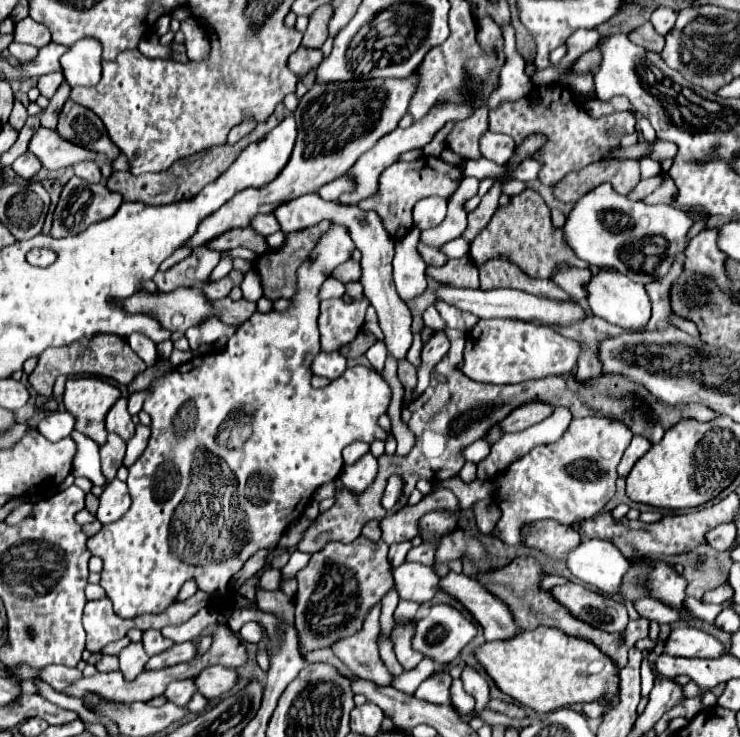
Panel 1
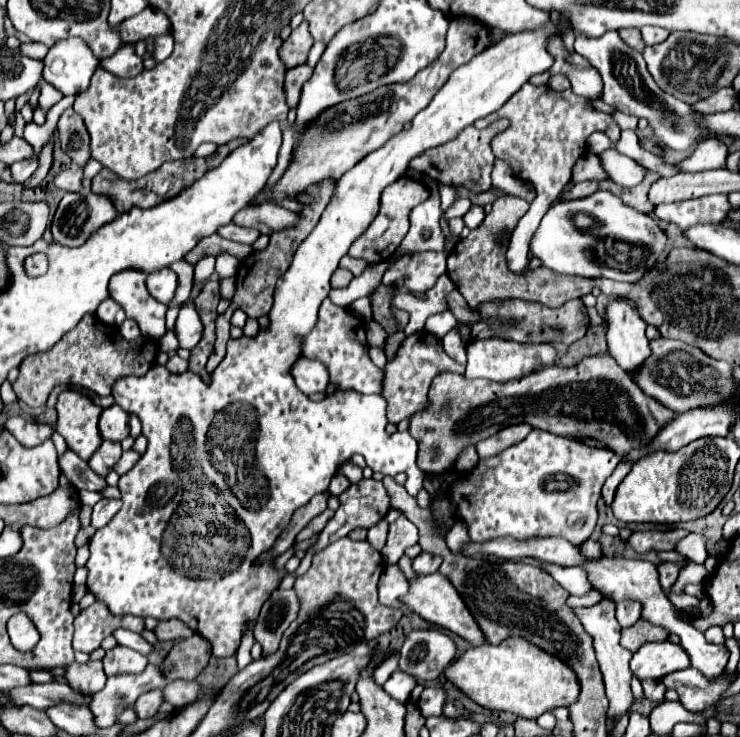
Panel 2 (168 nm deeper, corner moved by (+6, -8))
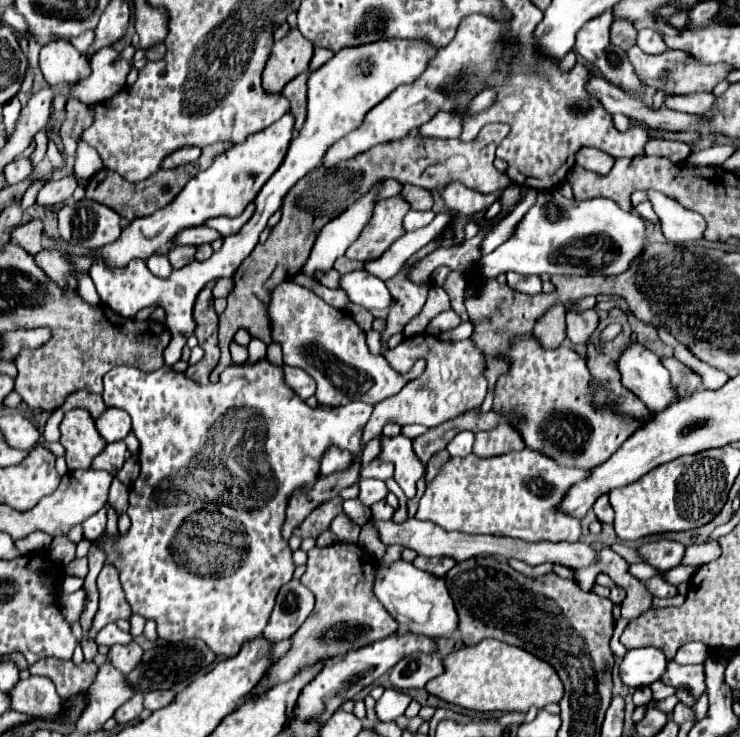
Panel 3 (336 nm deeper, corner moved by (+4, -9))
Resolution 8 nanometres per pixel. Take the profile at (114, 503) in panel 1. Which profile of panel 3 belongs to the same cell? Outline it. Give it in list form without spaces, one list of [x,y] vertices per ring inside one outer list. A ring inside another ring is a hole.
[[[107,508],[95,512],[91,518],[87,518],[81,526],[83,526],[83,538],[85,540],[97,540],[107,524]]]

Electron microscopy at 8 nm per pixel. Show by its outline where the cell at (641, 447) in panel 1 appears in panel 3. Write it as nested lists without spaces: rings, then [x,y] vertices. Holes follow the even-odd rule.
[[[601,496],[595,504],[593,504],[593,512],[597,516],[597,520],[601,524],[613,524],[613,510],[609,506],[609,496]]]

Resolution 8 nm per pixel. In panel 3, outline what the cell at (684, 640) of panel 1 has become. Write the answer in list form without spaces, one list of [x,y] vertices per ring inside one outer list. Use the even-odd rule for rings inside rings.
[[[635,648],[627,650],[619,664],[621,682],[629,688],[649,686],[651,682],[659,680],[665,672],[667,658],[657,648]]]

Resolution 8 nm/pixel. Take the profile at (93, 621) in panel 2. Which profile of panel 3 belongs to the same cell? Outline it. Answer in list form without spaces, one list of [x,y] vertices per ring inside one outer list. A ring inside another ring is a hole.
[[[103,566],[97,578],[97,590],[99,590],[99,610],[93,620],[93,628],[89,632],[91,638],[109,622],[115,622],[119,618],[129,620],[131,608],[127,606],[127,600],[123,598],[123,588],[119,586],[119,572],[115,566]]]

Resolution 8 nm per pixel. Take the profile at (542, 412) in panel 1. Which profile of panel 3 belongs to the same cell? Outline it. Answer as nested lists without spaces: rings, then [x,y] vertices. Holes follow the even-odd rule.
[[[501,424],[501,426],[495,426],[495,430],[475,434],[473,454],[481,458],[489,458],[489,456],[507,454],[511,450],[523,450],[523,448],[525,444],[517,434],[517,430],[511,424]]]

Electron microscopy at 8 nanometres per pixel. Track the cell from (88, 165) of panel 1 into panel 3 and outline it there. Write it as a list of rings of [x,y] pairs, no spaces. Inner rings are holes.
[[[71,176],[61,178],[61,180],[51,180],[51,182],[47,182],[39,190],[35,204],[39,204],[39,206],[61,204],[61,202],[65,202],[65,200],[71,198],[71,194],[73,194],[75,188],[77,188],[77,184],[75,184],[75,178],[71,178]]]

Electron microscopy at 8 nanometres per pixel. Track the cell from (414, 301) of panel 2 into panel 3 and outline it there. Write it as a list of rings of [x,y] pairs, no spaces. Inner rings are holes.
[[[355,270],[339,278],[339,288],[347,294],[353,304],[365,310],[383,310],[391,306],[391,294],[383,280],[369,274],[367,270]]]

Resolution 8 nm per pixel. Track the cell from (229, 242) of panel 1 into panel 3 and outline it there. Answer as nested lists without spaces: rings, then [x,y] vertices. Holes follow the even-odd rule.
[[[179,246],[179,248],[173,248],[171,254],[167,254],[169,262],[173,268],[183,268],[185,264],[193,262],[195,260],[195,246]]]

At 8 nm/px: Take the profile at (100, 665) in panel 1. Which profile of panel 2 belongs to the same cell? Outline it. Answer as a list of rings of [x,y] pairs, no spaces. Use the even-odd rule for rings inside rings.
[[[87,661],[87,663],[71,663],[67,669],[67,681],[73,689],[93,695],[97,689],[105,687],[107,675],[103,671],[101,661]]]

